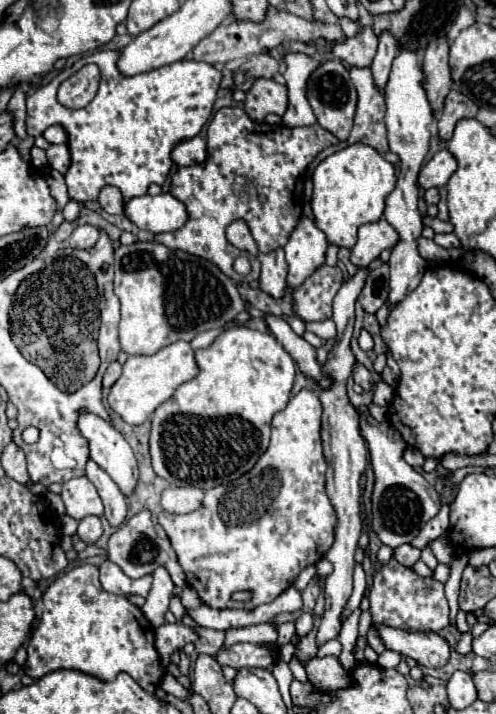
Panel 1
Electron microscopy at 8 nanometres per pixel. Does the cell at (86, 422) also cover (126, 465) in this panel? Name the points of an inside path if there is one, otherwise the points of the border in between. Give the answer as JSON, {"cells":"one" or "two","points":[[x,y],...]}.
{"cells":"one","points":[[104,444]]}

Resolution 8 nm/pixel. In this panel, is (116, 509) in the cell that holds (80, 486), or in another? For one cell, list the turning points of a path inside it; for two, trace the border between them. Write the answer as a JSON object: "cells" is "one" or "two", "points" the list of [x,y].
{"cells":"two","points":[[85,475],[89,478],[89,481],[91,481],[91,483],[95,485],[97,491],[99,492],[99,495],[101,496],[104,505],[104,515]]}

